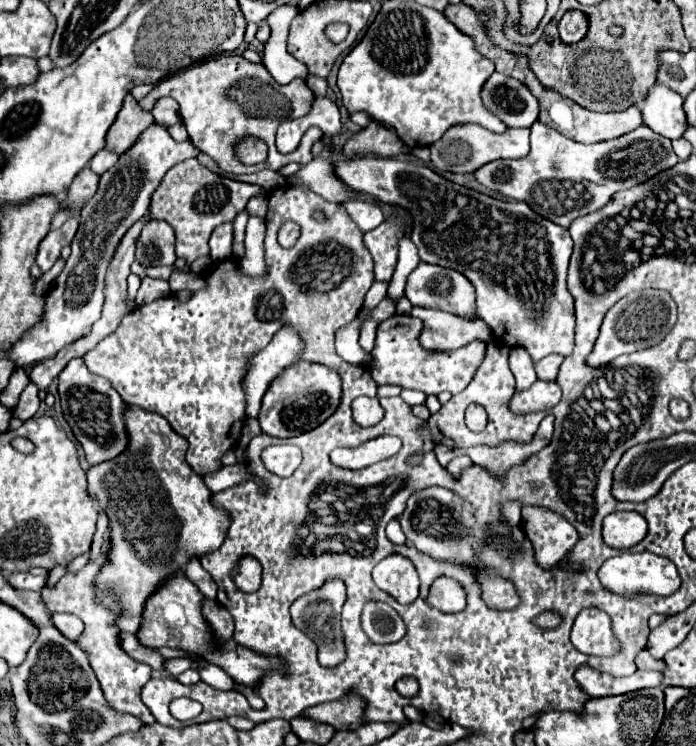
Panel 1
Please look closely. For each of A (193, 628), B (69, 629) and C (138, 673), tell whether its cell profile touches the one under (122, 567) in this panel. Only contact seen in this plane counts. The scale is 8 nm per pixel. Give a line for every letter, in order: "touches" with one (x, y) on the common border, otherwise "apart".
A: touches (158, 589)
B: apart
C: touches (106, 564)

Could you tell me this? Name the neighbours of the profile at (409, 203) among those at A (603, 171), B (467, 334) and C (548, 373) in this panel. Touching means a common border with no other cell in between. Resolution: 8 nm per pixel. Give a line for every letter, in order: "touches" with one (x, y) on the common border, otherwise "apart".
A: touches (537, 212)
B: touches (487, 326)
C: touches (550, 354)

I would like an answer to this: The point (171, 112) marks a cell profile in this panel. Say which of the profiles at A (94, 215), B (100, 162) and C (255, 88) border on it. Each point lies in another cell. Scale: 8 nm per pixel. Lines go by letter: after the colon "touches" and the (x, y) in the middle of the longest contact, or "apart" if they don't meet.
A: touches (161, 124)
B: apart
C: touches (171, 98)

